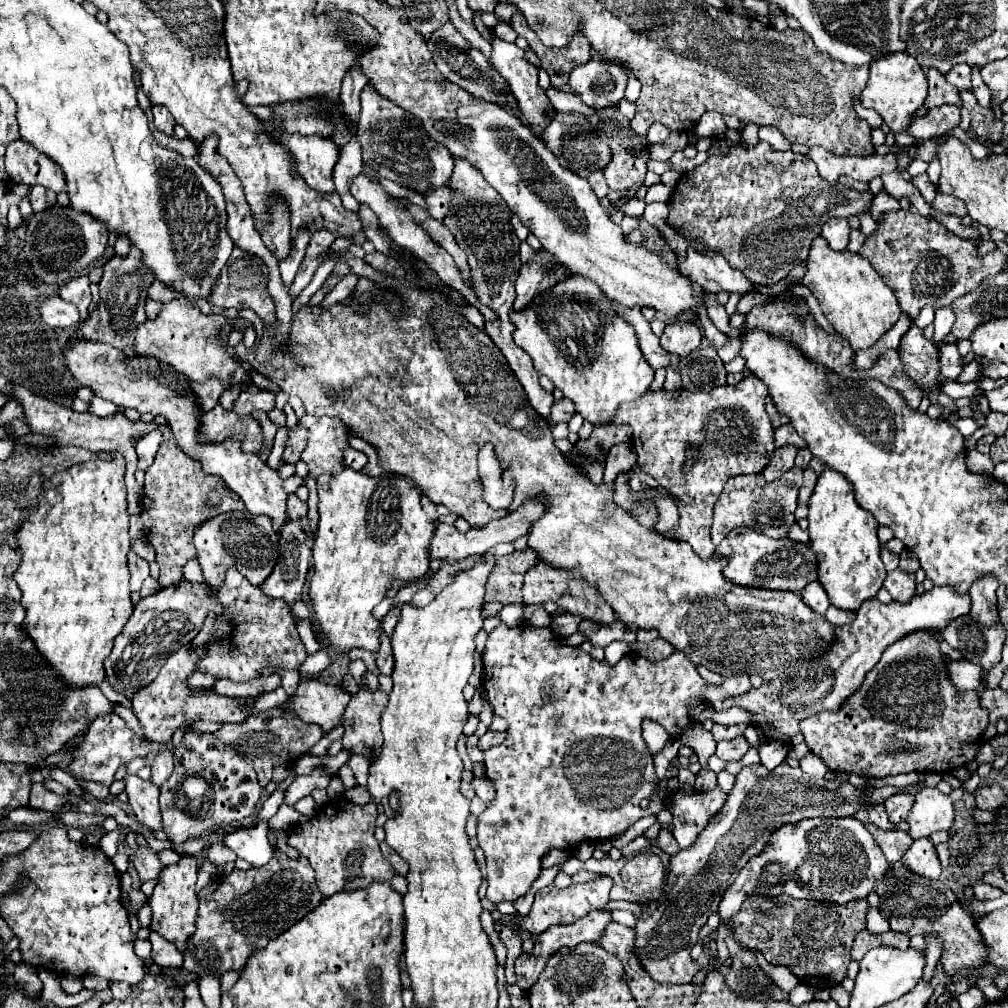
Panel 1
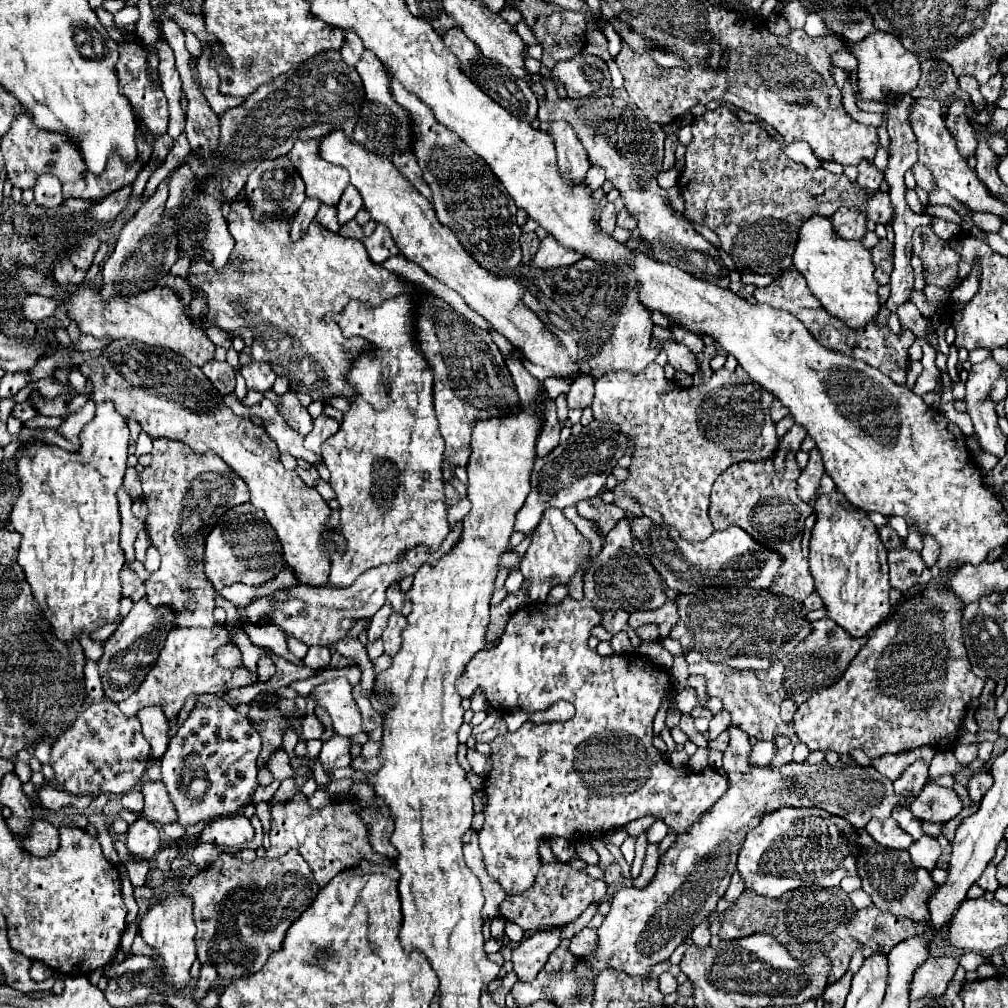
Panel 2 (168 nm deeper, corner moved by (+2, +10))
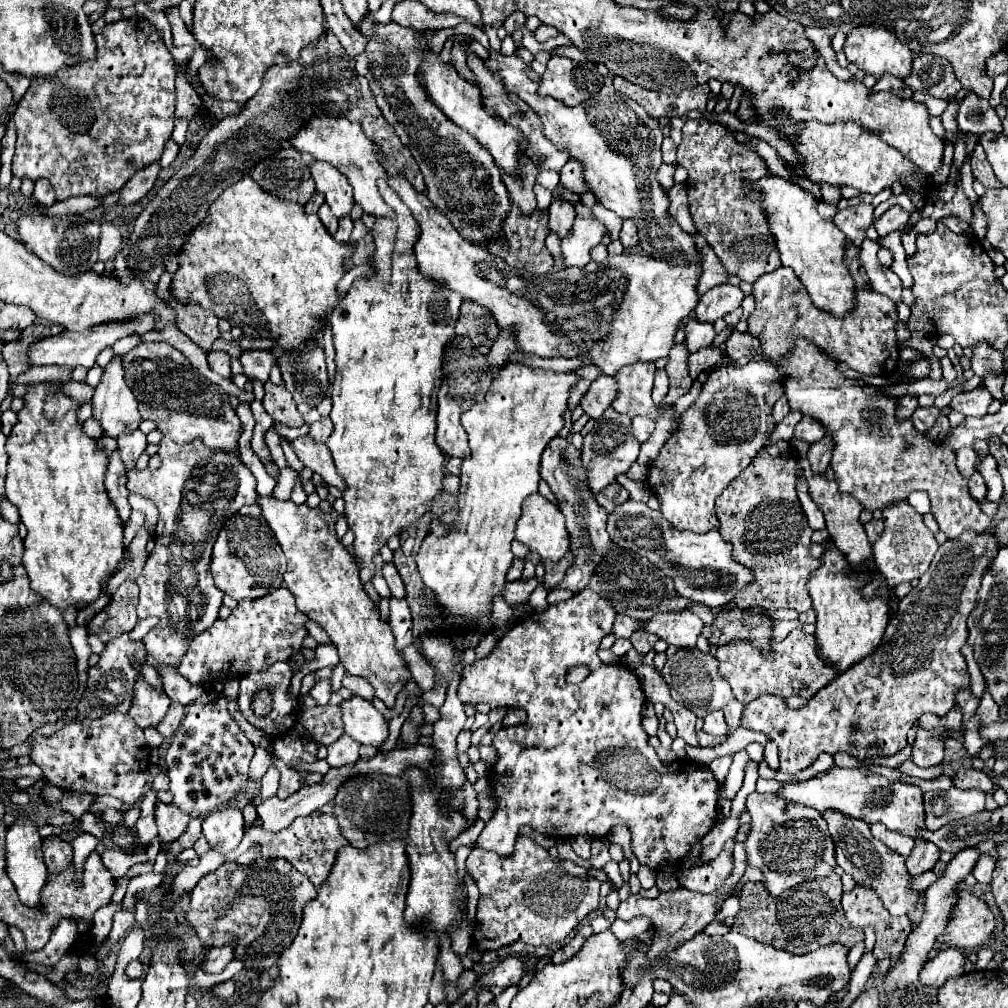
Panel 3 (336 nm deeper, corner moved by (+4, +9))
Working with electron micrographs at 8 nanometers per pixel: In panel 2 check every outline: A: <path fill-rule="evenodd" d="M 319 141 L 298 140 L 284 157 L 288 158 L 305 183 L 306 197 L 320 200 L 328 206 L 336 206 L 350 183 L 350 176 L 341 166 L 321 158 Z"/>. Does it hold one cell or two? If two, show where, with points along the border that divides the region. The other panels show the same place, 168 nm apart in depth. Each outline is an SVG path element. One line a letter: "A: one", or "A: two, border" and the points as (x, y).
A: one

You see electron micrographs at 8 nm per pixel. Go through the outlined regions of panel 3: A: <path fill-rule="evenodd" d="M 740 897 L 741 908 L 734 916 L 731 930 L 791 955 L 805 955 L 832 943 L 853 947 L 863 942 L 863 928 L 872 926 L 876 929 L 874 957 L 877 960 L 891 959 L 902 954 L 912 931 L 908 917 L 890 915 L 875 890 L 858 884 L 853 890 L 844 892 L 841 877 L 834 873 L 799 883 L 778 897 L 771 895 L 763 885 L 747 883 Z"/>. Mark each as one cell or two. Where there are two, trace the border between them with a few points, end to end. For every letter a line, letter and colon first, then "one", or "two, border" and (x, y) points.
A: two, border (843, 891), (841, 893), (841, 905), (844, 916), (850, 924), (861, 930)

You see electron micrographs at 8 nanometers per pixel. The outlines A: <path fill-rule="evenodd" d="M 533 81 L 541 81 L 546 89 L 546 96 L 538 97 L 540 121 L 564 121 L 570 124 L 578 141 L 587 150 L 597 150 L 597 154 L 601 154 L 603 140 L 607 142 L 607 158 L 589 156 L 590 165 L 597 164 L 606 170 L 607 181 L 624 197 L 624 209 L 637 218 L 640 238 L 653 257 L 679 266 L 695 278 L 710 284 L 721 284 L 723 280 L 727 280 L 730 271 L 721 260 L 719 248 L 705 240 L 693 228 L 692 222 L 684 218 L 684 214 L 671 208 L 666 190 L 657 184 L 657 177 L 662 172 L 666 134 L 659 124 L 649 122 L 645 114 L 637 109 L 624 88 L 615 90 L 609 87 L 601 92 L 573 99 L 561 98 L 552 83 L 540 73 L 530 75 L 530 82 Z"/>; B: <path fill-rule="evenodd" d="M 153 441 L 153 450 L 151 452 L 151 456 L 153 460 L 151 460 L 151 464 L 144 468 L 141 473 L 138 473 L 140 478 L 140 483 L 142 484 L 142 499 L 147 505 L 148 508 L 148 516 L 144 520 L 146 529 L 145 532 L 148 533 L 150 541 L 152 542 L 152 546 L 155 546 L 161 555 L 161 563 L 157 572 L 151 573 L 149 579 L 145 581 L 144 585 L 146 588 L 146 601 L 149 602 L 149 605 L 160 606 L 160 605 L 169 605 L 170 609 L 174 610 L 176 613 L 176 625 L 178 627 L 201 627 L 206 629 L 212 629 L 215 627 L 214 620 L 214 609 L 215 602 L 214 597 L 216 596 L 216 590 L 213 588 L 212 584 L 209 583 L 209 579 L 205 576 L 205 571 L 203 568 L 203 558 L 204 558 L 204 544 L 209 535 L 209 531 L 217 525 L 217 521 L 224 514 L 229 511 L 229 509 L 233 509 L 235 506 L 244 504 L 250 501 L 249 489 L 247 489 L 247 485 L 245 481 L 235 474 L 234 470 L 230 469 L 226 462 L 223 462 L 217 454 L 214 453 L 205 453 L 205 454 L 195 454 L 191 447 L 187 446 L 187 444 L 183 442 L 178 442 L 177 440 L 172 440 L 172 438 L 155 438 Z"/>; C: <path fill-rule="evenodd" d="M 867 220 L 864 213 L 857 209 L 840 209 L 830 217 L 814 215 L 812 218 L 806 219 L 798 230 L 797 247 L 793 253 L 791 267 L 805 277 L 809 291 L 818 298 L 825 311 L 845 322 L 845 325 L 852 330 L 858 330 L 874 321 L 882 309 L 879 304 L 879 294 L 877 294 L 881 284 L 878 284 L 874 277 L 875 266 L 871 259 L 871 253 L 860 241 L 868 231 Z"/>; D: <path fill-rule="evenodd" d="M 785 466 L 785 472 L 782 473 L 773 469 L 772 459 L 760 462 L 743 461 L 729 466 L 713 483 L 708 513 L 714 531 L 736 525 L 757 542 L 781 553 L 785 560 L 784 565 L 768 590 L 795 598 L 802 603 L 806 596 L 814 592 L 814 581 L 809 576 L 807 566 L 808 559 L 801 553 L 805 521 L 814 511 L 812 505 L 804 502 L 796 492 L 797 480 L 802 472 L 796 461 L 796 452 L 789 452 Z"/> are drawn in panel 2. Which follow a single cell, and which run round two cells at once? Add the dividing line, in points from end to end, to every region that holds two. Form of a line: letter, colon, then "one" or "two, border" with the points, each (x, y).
A: one
B: one
C: two, border (830, 217), (834, 232), (839, 237), (859, 241)
D: one

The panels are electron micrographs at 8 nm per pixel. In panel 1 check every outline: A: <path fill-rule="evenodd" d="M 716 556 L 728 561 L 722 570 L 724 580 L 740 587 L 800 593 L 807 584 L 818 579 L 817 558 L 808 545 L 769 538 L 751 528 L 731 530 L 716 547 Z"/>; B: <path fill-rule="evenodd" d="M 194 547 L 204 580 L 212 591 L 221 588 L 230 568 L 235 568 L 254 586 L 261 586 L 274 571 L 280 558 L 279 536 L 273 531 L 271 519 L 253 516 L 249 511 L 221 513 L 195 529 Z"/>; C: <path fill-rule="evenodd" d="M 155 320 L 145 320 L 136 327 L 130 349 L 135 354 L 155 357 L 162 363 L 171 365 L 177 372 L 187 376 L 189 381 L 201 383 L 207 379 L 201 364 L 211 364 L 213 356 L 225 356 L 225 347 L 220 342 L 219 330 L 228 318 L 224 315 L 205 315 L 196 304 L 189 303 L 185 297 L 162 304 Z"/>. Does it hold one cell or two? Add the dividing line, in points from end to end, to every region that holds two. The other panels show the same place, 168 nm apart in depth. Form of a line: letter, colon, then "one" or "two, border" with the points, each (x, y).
A: one
B: one
C: one

